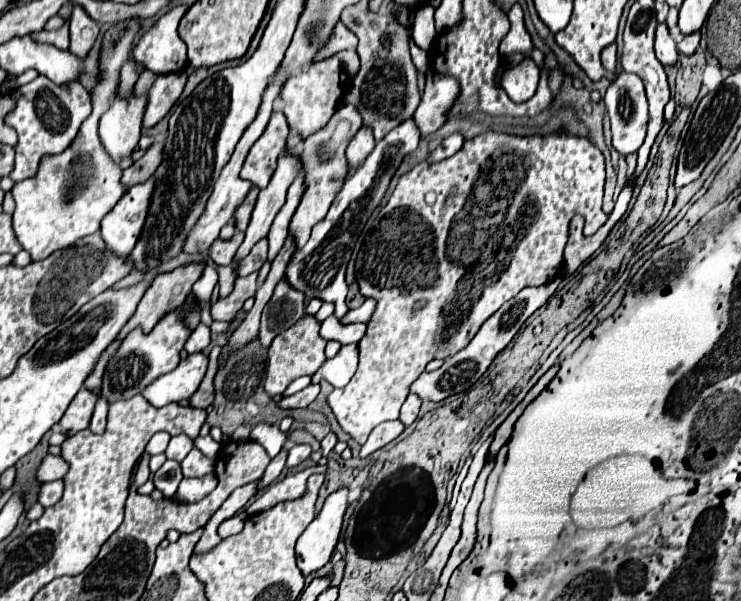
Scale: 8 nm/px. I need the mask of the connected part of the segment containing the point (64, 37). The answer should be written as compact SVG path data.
M66 20L65 24L59 30L41 30L41 32L31 34L31 36L33 36L35 40L39 40L39 42L57 46L59 50L67 50L70 45L69 20Z

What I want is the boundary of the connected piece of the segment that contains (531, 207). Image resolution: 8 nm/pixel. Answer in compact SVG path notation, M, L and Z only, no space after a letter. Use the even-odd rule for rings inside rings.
M551 132L547 138L519 138L509 134L505 136L507 150L517 150L515 146L533 142L533 154L523 154L525 180L519 184L515 196L515 172L503 172L503 166L499 166L499 170L493 168L495 180L483 184L481 169L490 157L495 156L496 151L493 151L490 139L485 139L484 134L478 135L466 140L459 154L435 164L423 160L411 172L403 174L359 250L355 264L359 292L365 298L377 300L377 308L367 322L365 336L357 344L359 368L355 376L345 388L333 390L327 396L327 404L333 410L337 422L359 444L365 444L369 432L377 424L399 418L399 408L409 394L409 386L419 378L419 374L431 360L449 358L459 352L477 334L481 324L495 310L499 310L501 304L511 300L523 288L547 284L557 276L563 264L563 248L569 234L569 222L575 214L581 214L585 218L583 233L586 236L597 232L607 220L607 214L602 209L605 162L597 146L593 146L587 138L561 136L557 132ZM539 142L543 142L543 148L537 146ZM473 186L477 192L477 202L473 202ZM477 204L481 206L479 210L485 208L485 214L495 214L495 218L477 218ZM499 208L507 208L507 216L497 214ZM389 234L391 240L385 242L383 238ZM391 288L399 290L399 298L387 298L387 290Z

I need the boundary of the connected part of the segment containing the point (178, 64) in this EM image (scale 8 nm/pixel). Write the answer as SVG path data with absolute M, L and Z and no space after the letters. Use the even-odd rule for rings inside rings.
M185 4L171 8L147 32L141 34L133 58L155 74L175 74L187 66L187 48L177 34L179 20L187 12Z

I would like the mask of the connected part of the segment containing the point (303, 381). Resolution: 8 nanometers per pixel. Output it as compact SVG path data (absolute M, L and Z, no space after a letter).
M302 376L294 380L282 394L283 397L293 395L311 384L311 376Z

